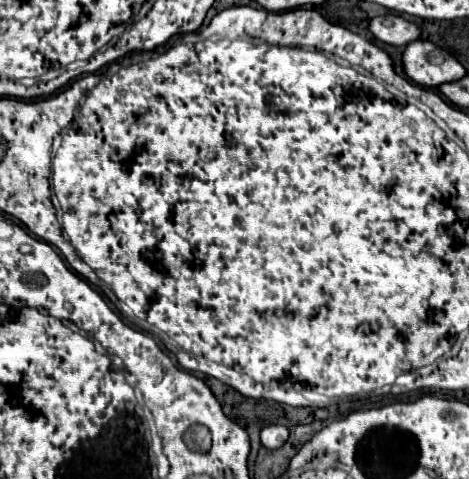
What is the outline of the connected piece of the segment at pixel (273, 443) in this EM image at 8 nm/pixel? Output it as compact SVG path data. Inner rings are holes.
M264 426L262 430L260 430L260 442L262 442L262 446L264 448L268 448L268 450L278 450L284 442L286 442L286 438L288 438L288 428L284 428L284 426Z

